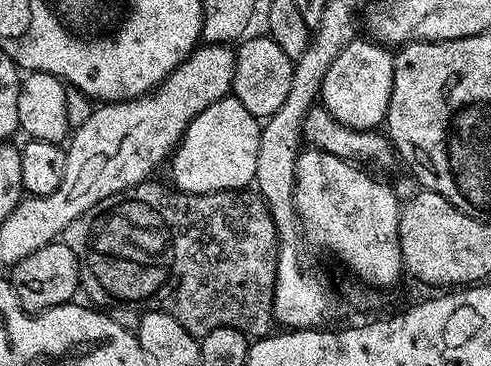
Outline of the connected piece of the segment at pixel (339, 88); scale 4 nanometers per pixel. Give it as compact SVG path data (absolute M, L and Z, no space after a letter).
M371 38L352 40L350 46L334 58L330 70L326 70L320 91L322 107L347 128L379 129L388 118L395 61L391 47L378 44Z

